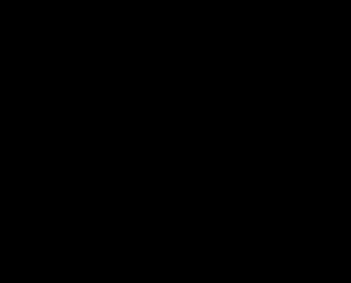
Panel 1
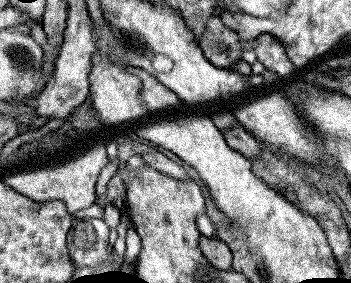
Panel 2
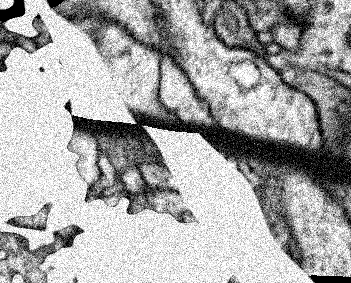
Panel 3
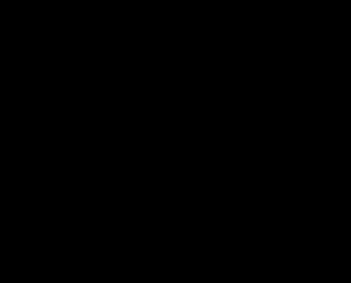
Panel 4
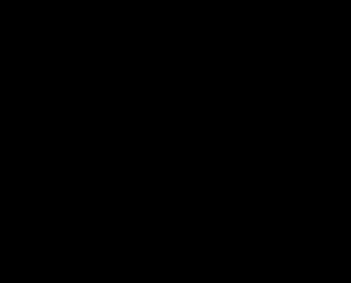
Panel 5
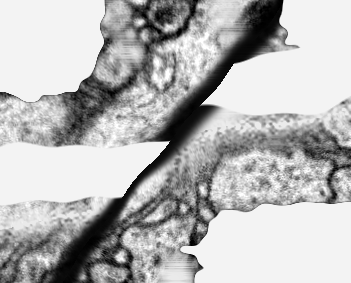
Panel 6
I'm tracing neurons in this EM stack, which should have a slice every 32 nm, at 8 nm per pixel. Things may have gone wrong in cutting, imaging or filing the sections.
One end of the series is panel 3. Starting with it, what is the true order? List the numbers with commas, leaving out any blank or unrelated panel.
3, 2, 6

